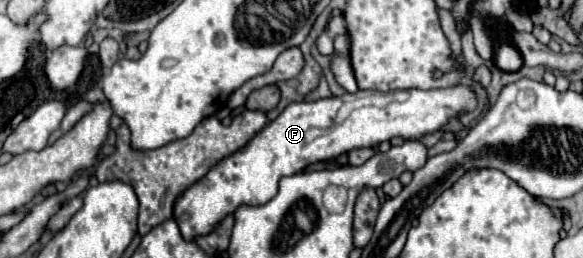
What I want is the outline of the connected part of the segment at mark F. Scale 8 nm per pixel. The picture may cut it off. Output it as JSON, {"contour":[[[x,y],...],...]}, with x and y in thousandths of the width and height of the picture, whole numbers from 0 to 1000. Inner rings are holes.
{"contour":[[[792,329],[738,353],[614,353],[539,399],[497,399],[415,578],[364,640],[343,702],[305,756],[298,787],[298,841],[305,841],[312,818],[329,833],[326,857],[305,864],[312,919],[319,919],[319,934],[336,934],[340,919],[353,919],[370,895],[384,841],[401,826],[412,795],[453,795],[477,748],[477,702],[484,686],[504,678],[535,632],[576,616],[580,601],[611,570],[642,570],[672,531],[720,539],[724,523],[751,508],[768,461],[796,430],[810,430],[813,415],[816,376],[810,345]],[[600,391],[621,391],[621,415],[604,422],[593,461],[580,469],[580,430]]]}

